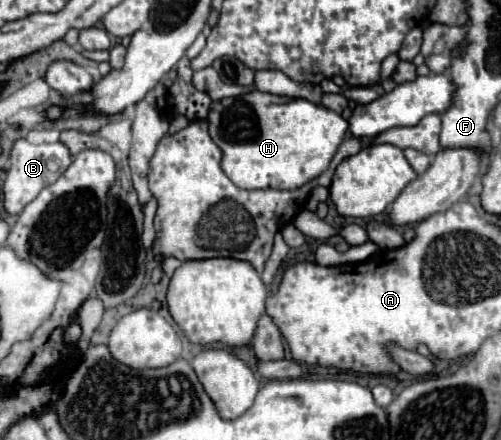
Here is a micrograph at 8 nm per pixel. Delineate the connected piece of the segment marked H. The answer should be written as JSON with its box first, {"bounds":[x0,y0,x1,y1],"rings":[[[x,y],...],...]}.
{"bounds":[207,91,347,189],"rings":[[[261,91],[239,95],[239,99],[213,101],[207,121],[209,135],[223,153],[221,169],[241,189],[297,189],[305,185],[329,167],[329,161],[333,159],[347,133],[347,121],[339,113],[329,111],[323,105],[315,105],[307,99],[279,97]]]}

